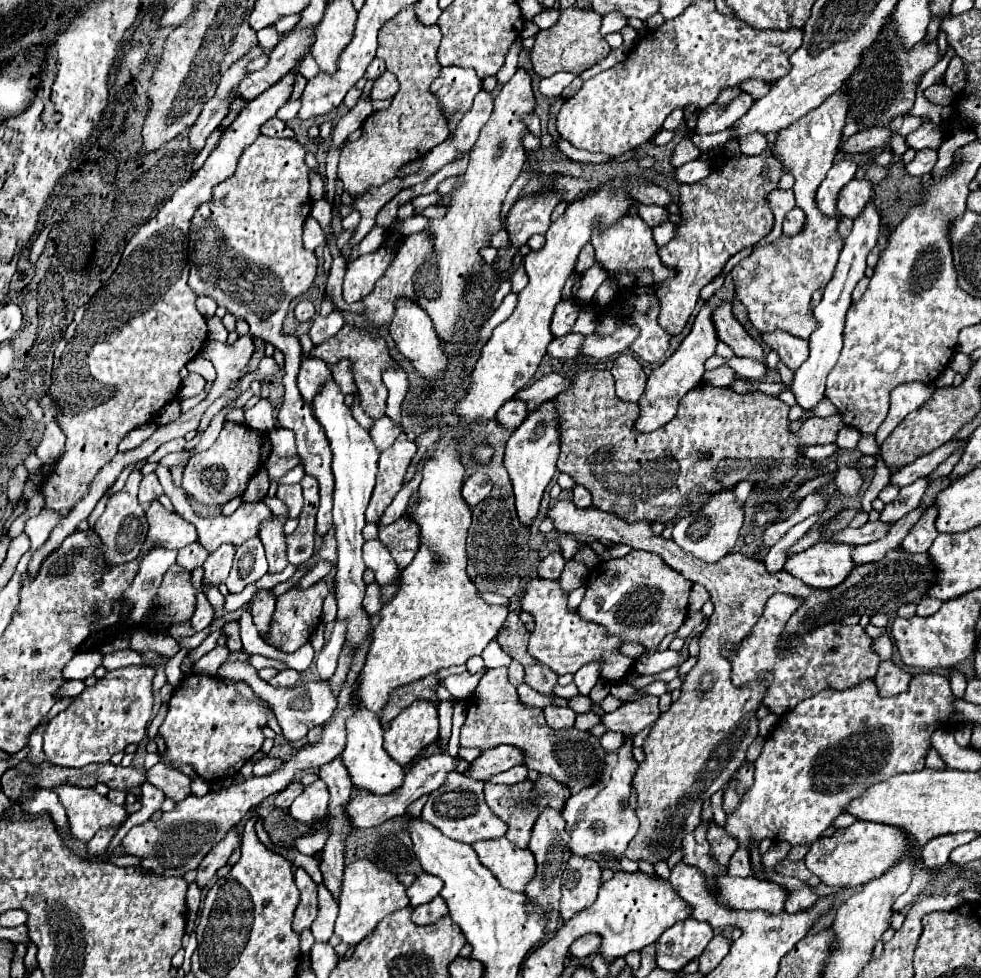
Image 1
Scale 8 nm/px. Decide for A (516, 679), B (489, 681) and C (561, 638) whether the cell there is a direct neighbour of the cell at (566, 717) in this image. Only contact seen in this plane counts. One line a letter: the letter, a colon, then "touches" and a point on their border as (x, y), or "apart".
A: apart
B: touches (550, 726)
C: apart

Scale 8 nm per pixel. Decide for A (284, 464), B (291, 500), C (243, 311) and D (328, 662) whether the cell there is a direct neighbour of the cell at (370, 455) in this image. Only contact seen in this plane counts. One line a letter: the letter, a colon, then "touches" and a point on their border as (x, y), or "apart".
A: apart
B: apart
C: touches (331, 461)
D: touches (346, 626)

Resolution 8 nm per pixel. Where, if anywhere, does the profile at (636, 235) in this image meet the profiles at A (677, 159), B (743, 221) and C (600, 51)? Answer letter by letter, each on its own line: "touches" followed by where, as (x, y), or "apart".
A: apart
B: touches (665, 266)
C: apart

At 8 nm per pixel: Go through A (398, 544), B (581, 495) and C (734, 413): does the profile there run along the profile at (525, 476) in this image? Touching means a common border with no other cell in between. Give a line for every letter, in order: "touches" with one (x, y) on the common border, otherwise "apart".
A: apart
B: apart
C: touches (558, 433)

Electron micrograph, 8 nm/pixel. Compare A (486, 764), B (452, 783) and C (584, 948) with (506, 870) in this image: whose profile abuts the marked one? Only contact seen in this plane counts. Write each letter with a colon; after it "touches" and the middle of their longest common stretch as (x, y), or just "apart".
A: apart
B: touches (487, 838)
C: apart

